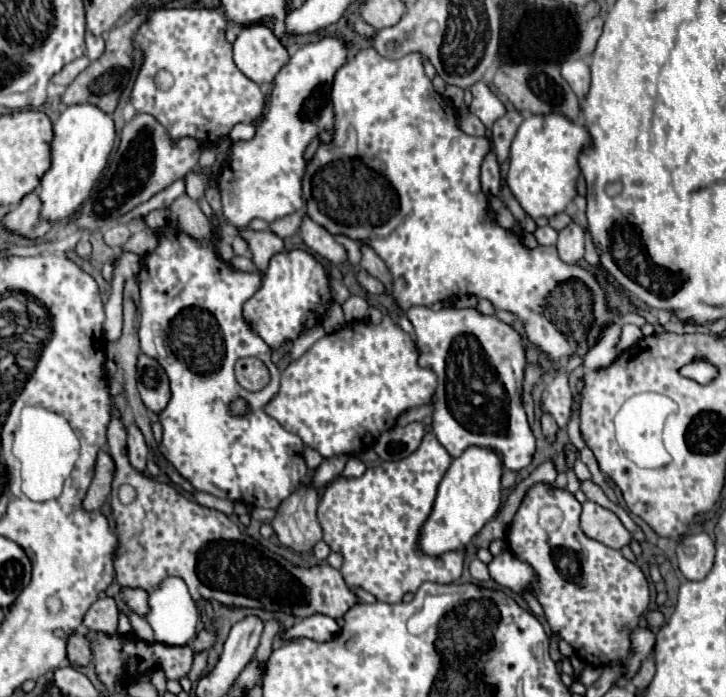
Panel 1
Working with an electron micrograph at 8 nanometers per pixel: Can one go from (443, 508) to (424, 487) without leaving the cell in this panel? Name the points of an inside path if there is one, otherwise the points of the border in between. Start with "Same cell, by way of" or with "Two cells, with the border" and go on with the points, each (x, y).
Two cells, with the border (453, 460), (439, 484), (431, 515), (427, 518), (421, 530), (419, 540)

